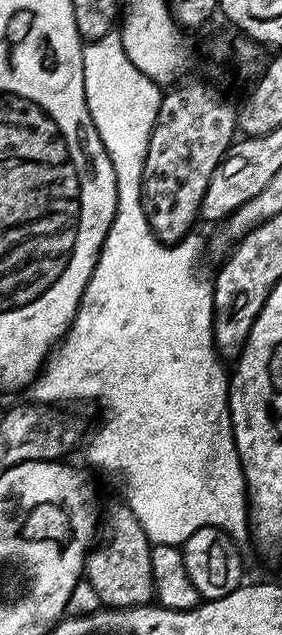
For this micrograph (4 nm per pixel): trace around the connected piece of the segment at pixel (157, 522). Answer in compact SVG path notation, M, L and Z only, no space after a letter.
M111 30L103 37L90 39L82 46L83 77L85 78L85 100L91 113L91 121L95 121L95 129L105 146L107 157L111 157L111 165L115 169L115 185L117 186L117 208L111 229L101 246L95 269L85 286L81 304L73 324L65 334L65 338L53 348L36 379L31 384L32 402L37 405L61 405L57 403L77 403L80 399L94 399L105 410L101 419L101 428L93 435L89 443L89 459L97 467L117 475L119 482L125 486L124 502L135 513L139 525L147 533L150 544L184 545L187 537L204 527L217 527L226 531L234 541L250 534L249 529L249 492L245 490L245 474L241 471L241 459L237 455L237 446L233 440L233 420L229 417L229 381L226 364L217 353L213 340L213 285L210 276L197 275L196 267L201 263L201 239L197 233L190 233L180 243L163 243L151 229L141 204L141 182L143 181L143 165L147 157L147 145L151 141L151 133L155 125L155 117L161 108L163 91L151 77L145 76L131 63L121 44L121 36L116 30Z

